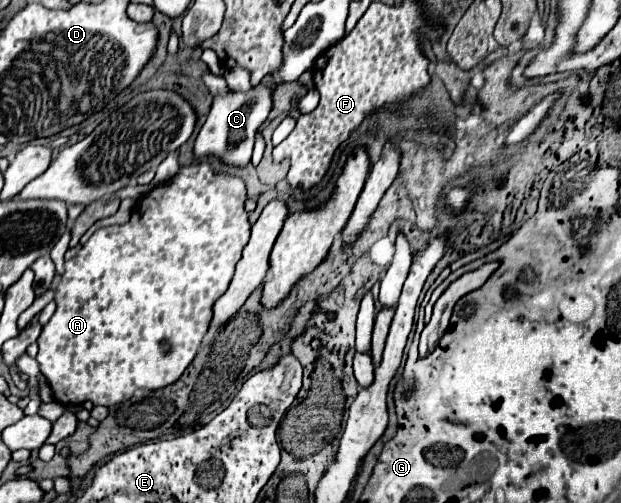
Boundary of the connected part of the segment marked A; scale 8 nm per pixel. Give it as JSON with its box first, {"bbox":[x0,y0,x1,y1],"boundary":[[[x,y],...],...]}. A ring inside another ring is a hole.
{"bbox":[37,162,251,406],"boundary":[[[207,162],[185,166],[167,184],[157,186],[149,194],[141,196],[141,200],[137,200],[137,206],[135,206],[131,220],[127,224],[107,226],[107,228],[97,230],[83,244],[81,252],[73,260],[65,262],[65,274],[57,286],[57,292],[55,292],[57,310],[51,316],[51,320],[43,326],[43,330],[37,338],[37,344],[39,344],[37,362],[39,362],[43,376],[47,378],[49,386],[51,386],[51,390],[53,390],[55,400],[59,400],[65,406],[67,404],[81,404],[87,400],[93,404],[101,404],[101,406],[115,406],[115,404],[129,400],[133,396],[133,392],[139,388],[157,390],[157,388],[169,386],[185,372],[185,368],[195,358],[195,352],[197,352],[201,338],[205,336],[205,332],[209,328],[211,308],[213,308],[215,300],[227,290],[227,286],[235,274],[235,264],[241,260],[241,250],[245,248],[245,244],[249,240],[251,224],[247,220],[247,212],[243,208],[243,202],[245,202],[245,184],[239,176],[213,174],[213,168]]]}

